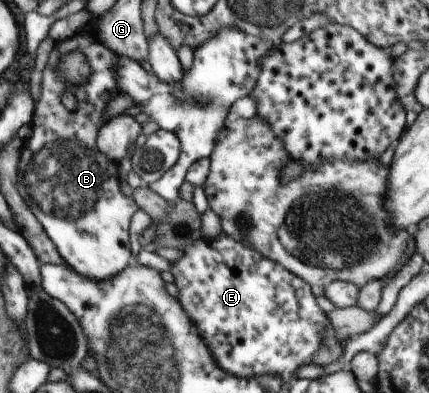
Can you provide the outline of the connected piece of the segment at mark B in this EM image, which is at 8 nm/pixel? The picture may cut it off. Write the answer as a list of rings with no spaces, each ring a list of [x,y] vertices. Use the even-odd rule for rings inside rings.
[[[93,16],[90,23],[85,25],[82,33],[59,41],[49,54],[43,70],[40,97],[35,103],[30,137],[23,142],[20,154],[17,188],[24,201],[29,205],[36,219],[42,224],[47,236],[55,243],[63,261],[84,277],[95,280],[105,280],[118,275],[131,263],[130,229],[131,217],[139,210],[133,196],[126,196],[120,189],[118,167],[101,149],[97,148],[97,135],[108,121],[104,119],[104,109],[108,101],[118,93],[117,68],[119,67],[118,53],[103,44],[95,34],[94,22],[98,17]],[[71,51],[79,51],[86,56],[92,75],[90,79],[77,88],[67,86],[55,70],[57,61],[62,55]],[[66,89],[76,91],[77,108],[69,110],[62,103],[60,93]]]

